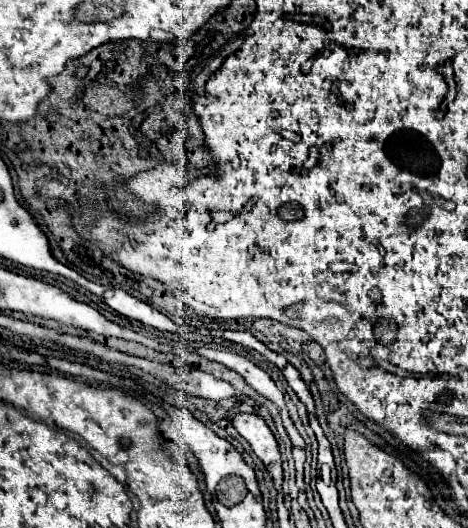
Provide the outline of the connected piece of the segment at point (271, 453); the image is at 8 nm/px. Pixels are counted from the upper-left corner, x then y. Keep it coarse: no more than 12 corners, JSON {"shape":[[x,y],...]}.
{"shape":[[237,413],[233,427],[273,477],[283,481],[277,441],[263,417]]}

